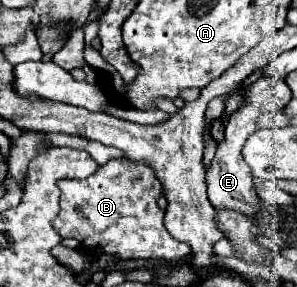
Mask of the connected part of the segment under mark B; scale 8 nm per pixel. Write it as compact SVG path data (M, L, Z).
M110 162L84 180L62 180L58 182L58 188L62 196L54 228L60 236L76 238L92 256L100 256L104 252L122 260L174 260L192 252L188 244L174 240L164 230L164 212L156 204L162 194L162 184L154 178L154 172L148 166L142 166L142 162Z

